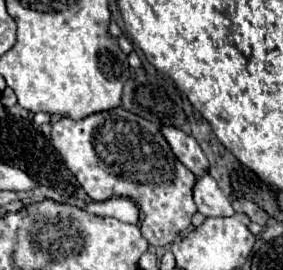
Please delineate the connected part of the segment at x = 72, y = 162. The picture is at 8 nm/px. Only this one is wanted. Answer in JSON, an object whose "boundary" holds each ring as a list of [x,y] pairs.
{"boundary":[[[114,107],[112,111],[92,113],[78,121],[62,117],[60,121],[52,123],[50,143],[62,155],[70,173],[78,179],[82,189],[94,201],[106,201],[108,197],[130,197],[138,205],[142,213],[140,231],[150,245],[156,247],[170,245],[180,231],[190,227],[190,219],[196,213],[196,205],[192,199],[192,185],[196,177],[174,157],[170,145],[166,143],[160,129],[152,121],[138,117],[122,107]]]}

